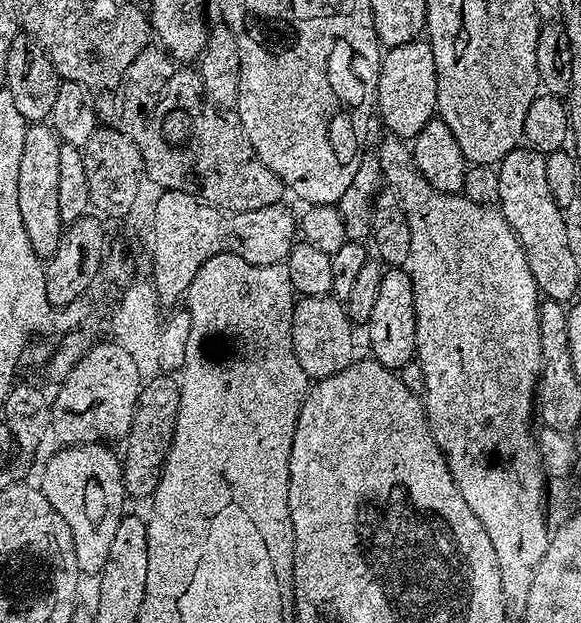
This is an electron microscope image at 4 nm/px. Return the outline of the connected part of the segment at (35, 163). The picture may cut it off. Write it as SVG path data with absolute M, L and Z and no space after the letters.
M46 122L32 123L25 133L25 146L21 152L21 166L17 172L17 205L21 208L21 221L25 223L25 233L29 237L29 245L41 257L50 257L57 249L59 236L63 234L65 225L61 221L61 212L57 205L57 185L61 181L61 140Z

